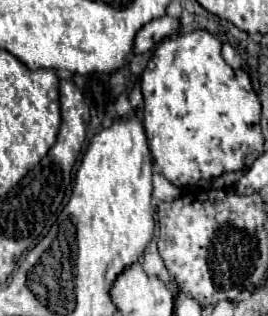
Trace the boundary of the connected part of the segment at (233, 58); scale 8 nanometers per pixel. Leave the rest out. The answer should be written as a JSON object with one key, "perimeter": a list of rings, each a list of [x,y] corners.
{"perimeter":[[[223,43],[223,51],[221,53],[223,53],[223,59],[225,59],[227,65],[231,65],[233,69],[241,67],[241,55],[237,53],[235,47],[231,47],[229,43]]]}

